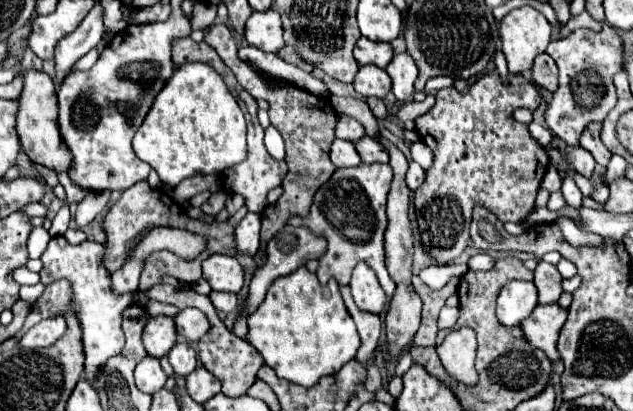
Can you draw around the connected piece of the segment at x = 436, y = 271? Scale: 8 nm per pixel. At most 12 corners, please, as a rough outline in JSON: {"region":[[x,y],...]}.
{"region":[[466,264],[428,266],[418,278],[430,288],[442,288],[448,278],[462,276]]}

